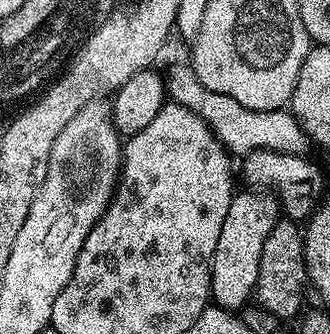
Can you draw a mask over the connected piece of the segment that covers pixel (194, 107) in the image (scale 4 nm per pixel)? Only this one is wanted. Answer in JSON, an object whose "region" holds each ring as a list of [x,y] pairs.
{"region":[[[186,62],[175,63],[165,71],[165,82],[170,102],[180,103],[185,105],[185,109],[197,112],[232,156],[242,157],[254,151],[308,154],[308,135],[303,132],[302,125],[295,120],[290,110],[245,109],[245,105],[233,101],[233,97],[225,97],[225,93],[213,93],[213,89],[201,85],[197,73]]]}

